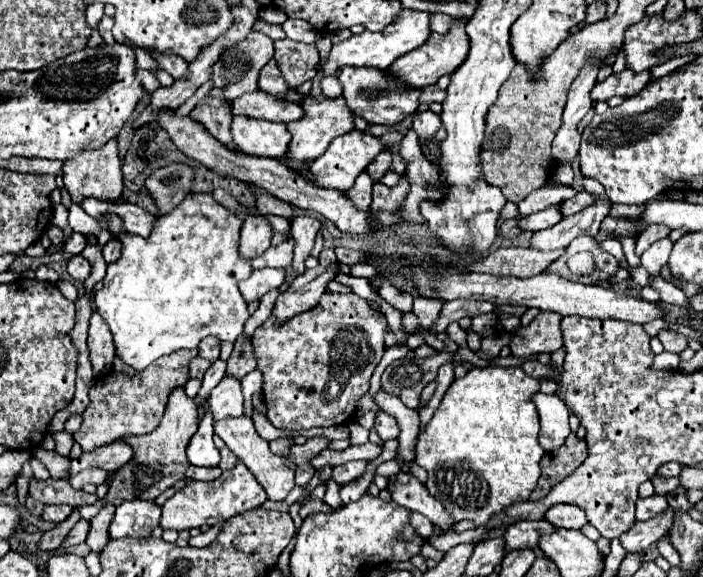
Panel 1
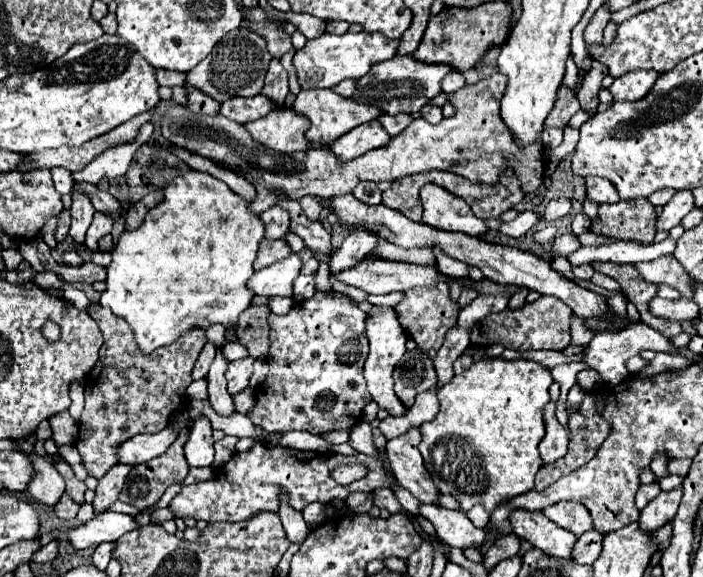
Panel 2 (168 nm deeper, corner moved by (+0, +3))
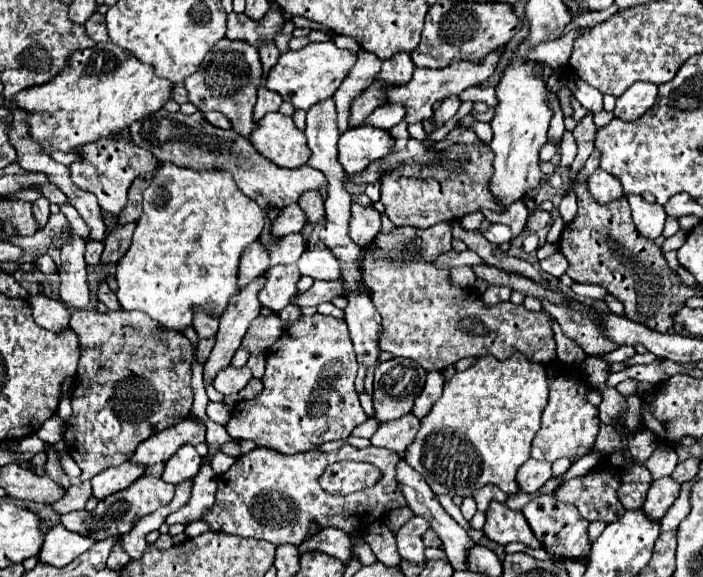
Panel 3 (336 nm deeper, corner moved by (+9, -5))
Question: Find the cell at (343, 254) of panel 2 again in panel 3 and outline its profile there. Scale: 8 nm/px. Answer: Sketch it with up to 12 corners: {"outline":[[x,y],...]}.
{"outline":[[351,204],[349,238],[365,248],[381,232],[375,208]]}

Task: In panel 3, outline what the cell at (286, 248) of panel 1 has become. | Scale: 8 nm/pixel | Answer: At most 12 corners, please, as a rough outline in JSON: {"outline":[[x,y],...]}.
{"outline":[[257,240],[239,264],[239,286],[269,268],[269,252]]}

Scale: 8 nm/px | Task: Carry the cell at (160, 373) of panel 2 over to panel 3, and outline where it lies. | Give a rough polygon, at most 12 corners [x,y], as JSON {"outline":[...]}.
{"outline":[[75,310],[81,482],[191,412],[193,344]]}

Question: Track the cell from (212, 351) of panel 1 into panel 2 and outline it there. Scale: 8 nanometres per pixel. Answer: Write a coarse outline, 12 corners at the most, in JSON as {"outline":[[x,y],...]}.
{"outline":[[214,324],[206,330],[208,342],[224,342],[224,326]]}

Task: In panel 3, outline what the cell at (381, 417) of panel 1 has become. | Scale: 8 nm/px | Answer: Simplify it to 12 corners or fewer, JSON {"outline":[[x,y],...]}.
{"outline":[[409,412],[381,422],[371,444],[403,454],[419,432]]}

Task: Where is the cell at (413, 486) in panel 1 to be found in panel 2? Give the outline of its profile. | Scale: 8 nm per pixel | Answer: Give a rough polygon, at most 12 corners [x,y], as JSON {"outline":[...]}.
{"outline":[[422,504],[442,542],[480,548],[486,532],[464,512]]}

